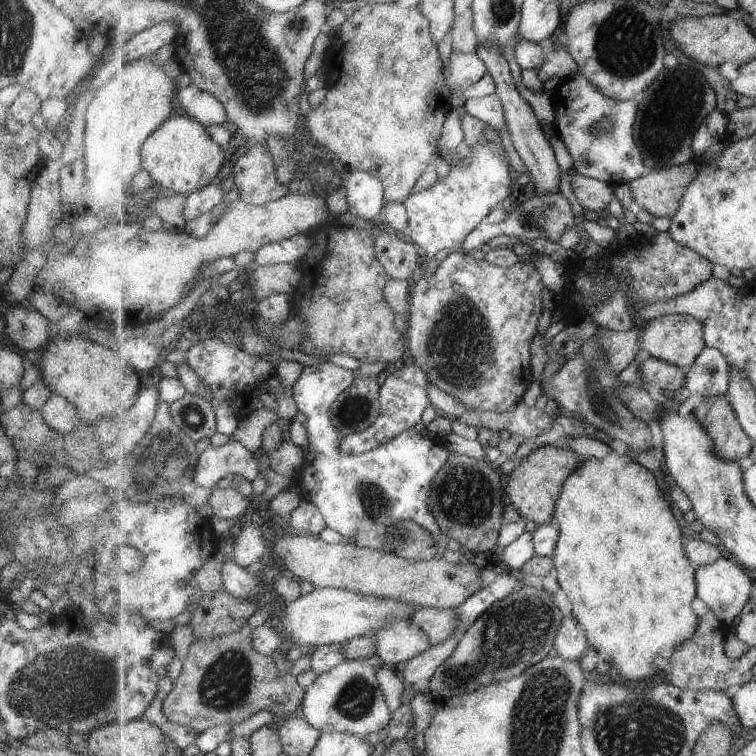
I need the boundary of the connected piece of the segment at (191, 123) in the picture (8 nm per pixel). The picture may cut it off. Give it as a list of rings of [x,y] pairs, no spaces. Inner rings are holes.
[[[178,109],[147,140],[142,148],[143,172],[151,183],[161,184],[168,194],[189,196],[219,180],[225,162],[225,146],[219,146],[207,127],[191,115]]]

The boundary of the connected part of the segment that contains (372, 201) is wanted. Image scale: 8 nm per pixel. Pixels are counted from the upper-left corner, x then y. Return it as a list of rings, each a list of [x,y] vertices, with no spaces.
[[[349,168],[343,186],[346,189],[349,213],[371,220],[383,212],[386,204],[385,187],[381,180],[373,176],[373,173]]]

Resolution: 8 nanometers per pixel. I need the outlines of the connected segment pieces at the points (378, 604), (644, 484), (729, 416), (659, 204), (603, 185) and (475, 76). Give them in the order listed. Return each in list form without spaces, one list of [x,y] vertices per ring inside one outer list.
[[[325,587],[316,588],[311,594],[299,596],[284,605],[286,609],[280,613],[281,630],[293,639],[295,645],[343,645],[351,639],[375,637],[377,655],[385,662],[385,666],[392,667],[413,660],[433,645],[429,634],[412,620],[416,606],[402,600],[382,599],[375,595],[365,596],[359,592]]]
[[[611,451],[605,458],[588,458],[581,461],[575,472],[568,476],[562,488],[561,496],[557,501],[554,517],[558,521],[560,528],[560,537],[554,552],[553,560],[555,566],[555,575],[558,584],[566,593],[571,602],[571,614],[580,622],[581,626],[586,630],[591,646],[595,647],[600,653],[605,654],[605,660],[609,661],[613,666],[617,665],[618,670],[627,681],[643,680],[643,678],[651,678],[661,676],[661,670],[665,661],[655,660],[660,657],[661,650],[665,648],[673,648],[676,651],[685,641],[688,641],[697,630],[700,617],[695,614],[695,609],[691,604],[698,596],[696,570],[697,567],[689,560],[688,554],[685,554],[683,548],[683,532],[681,526],[677,522],[677,518],[671,512],[671,506],[657,482],[657,477],[652,470],[639,464],[630,454],[629,451],[624,455],[619,452]]]
[[[727,396],[703,398],[693,410],[701,424],[712,434],[714,451],[722,459],[737,461],[751,454],[755,442],[745,432]]]
[[[695,162],[674,166],[668,169],[655,169],[642,176],[640,179],[629,183],[633,194],[633,203],[636,209],[648,210],[655,217],[664,216],[671,220],[680,211],[685,192],[689,185],[697,178],[698,166]]]
[[[575,172],[571,187],[584,211],[595,220],[603,219],[607,214],[609,202],[615,198],[615,189],[606,182],[598,181]]]
[[[453,51],[448,56],[448,64],[446,70],[442,70],[445,82],[453,88],[459,86],[466,89],[479,82],[488,70],[485,61],[475,53],[464,53],[461,51]]]

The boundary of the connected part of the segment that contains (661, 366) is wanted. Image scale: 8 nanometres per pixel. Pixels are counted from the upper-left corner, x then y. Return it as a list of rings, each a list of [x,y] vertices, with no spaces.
[[[643,350],[637,360],[641,361],[639,372],[647,384],[651,382],[659,388],[672,390],[676,395],[686,386],[686,372],[676,364],[655,358]]]

